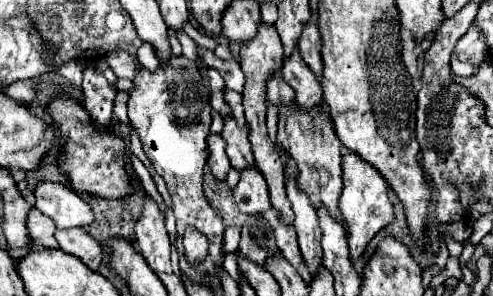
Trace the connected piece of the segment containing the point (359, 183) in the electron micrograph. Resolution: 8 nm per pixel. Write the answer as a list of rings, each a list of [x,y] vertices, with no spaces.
[[[348,152],[342,160],[344,168],[344,188],[340,194],[340,212],[350,228],[348,236],[348,248],[350,248],[350,260],[358,260],[370,240],[388,224],[394,222],[394,212],[392,212],[392,202],[388,198],[388,184],[386,180],[376,172],[376,168],[370,168],[370,164],[364,164],[354,152]]]

